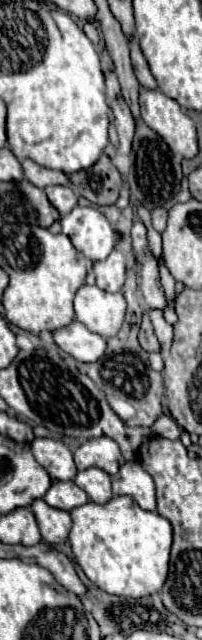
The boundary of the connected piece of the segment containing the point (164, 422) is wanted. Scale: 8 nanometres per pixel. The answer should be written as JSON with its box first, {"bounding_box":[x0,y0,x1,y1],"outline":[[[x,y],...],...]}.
{"bounding_box":[151,415,183,439],"outline":[[[167,415],[159,417],[159,419],[153,423],[151,431],[153,431],[155,435],[159,435],[159,437],[165,437],[165,439],[179,439],[181,433],[183,433],[181,427],[179,427],[171,417],[167,417]]]}

